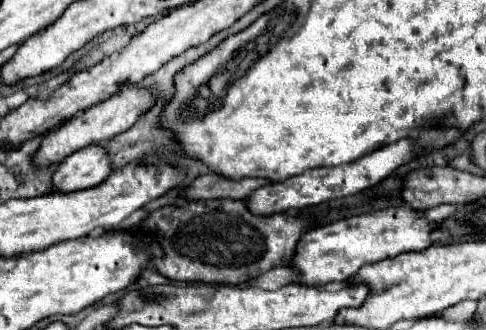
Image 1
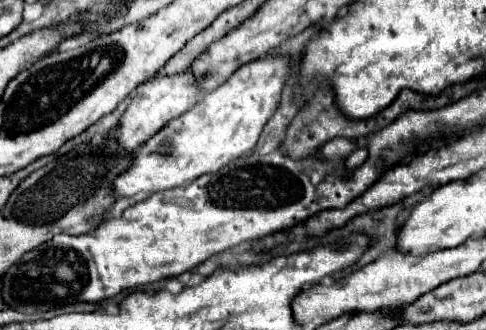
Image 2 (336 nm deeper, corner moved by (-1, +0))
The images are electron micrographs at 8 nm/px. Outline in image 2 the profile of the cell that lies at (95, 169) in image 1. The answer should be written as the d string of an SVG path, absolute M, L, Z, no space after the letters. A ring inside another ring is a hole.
M191 70L171 74L171 76L155 76L149 82L139 84L135 88L135 96L133 96L129 108L125 110L125 114L121 118L121 128L117 130L115 138L127 152L133 152L139 144L143 144L151 136L155 136L155 132L159 132L159 128L163 128L163 124L167 124L175 116L181 116L183 112L191 110L193 104L197 102L199 92L201 92L199 76L195 76Z

